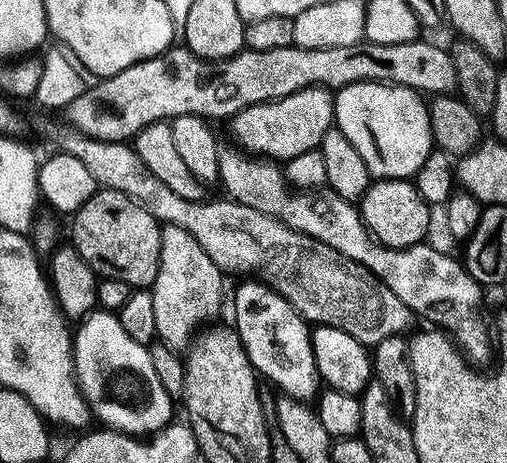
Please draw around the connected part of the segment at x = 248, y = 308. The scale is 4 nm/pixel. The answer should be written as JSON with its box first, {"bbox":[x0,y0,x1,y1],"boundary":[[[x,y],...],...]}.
{"bbox":[234,281,320,401],"boundary":[[[246,281],[234,299],[234,315],[238,318],[236,332],[251,359],[251,365],[263,380],[271,379],[285,396],[314,401],[320,395],[320,376],[314,352],[311,324],[302,318],[273,287],[261,281]]]}

